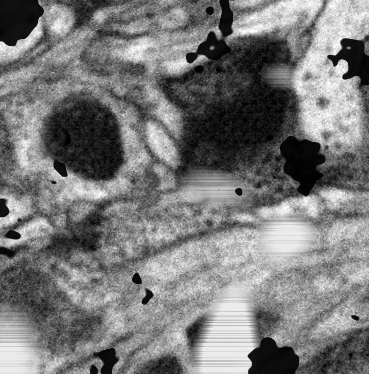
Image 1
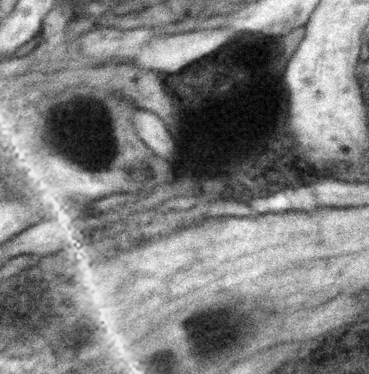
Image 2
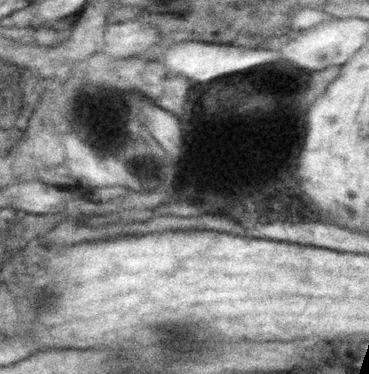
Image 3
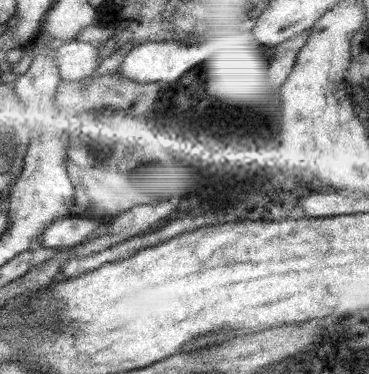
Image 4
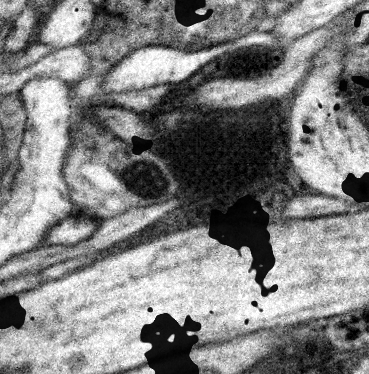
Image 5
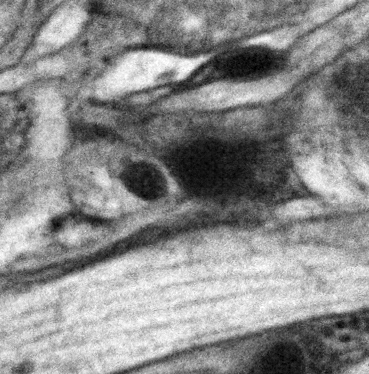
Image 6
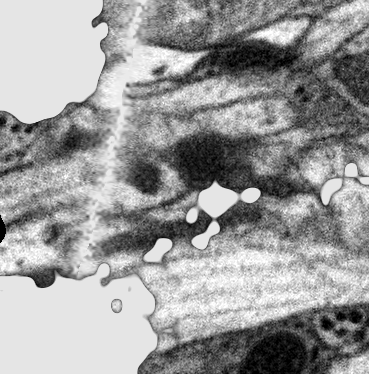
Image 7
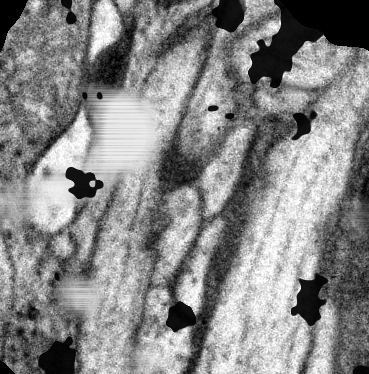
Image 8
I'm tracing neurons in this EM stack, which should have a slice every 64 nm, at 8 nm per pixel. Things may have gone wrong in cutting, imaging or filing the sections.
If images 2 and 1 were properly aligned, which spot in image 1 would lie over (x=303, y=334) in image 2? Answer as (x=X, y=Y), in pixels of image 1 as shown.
(x=307, y=341)

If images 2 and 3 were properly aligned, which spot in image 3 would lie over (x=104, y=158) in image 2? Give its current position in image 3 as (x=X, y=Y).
(x=115, y=148)

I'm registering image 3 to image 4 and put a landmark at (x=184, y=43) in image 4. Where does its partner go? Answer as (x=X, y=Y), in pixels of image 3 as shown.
(x=224, y=49)

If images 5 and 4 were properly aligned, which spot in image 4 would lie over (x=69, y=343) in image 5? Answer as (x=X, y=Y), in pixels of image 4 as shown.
(x=76, y=344)

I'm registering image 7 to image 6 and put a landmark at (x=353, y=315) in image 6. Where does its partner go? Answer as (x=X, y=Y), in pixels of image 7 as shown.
(x=354, y=309)

